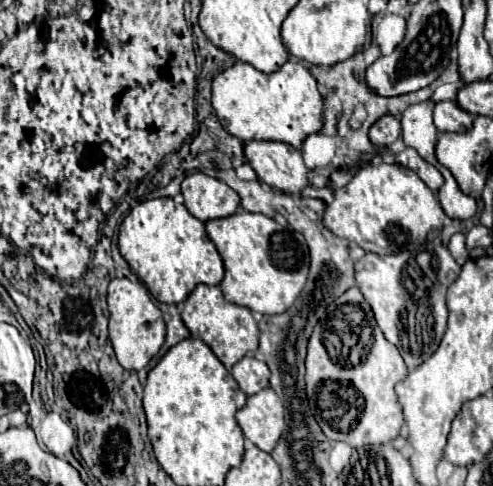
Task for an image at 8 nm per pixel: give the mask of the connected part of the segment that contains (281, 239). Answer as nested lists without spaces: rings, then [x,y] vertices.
[[[235,213],[225,219],[213,219],[205,223],[209,239],[215,243],[223,265],[225,265],[225,277],[221,281],[221,291],[229,303],[249,307],[251,311],[259,311],[263,315],[277,315],[285,313],[295,299],[299,297],[301,289],[305,287],[305,279],[309,273],[309,249],[301,233],[281,227],[275,219],[265,217],[261,213]]]

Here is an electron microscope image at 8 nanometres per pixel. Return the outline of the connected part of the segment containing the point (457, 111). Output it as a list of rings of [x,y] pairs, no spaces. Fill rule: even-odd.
[[[457,101],[435,103],[433,119],[435,119],[435,127],[439,129],[439,133],[465,131],[473,123],[473,115],[469,115],[467,111],[461,111],[461,107],[457,107]]]

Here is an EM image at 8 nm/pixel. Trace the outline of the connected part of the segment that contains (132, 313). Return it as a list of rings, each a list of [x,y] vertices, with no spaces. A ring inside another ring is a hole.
[[[127,277],[113,279],[109,283],[109,335],[117,355],[117,361],[123,369],[143,369],[165,343],[165,321],[161,311],[153,305],[149,291],[143,283],[131,283]]]

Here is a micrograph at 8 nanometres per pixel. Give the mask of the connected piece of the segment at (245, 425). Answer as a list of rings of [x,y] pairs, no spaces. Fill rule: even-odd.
[[[271,387],[251,395],[247,405],[237,411],[237,423],[245,437],[261,451],[271,453],[285,429],[285,409]]]

